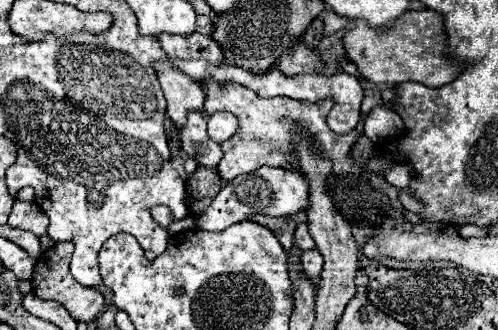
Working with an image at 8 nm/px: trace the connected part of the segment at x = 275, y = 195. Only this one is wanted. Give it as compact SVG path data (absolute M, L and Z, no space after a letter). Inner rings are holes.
M262 166L254 173L240 175L234 181L226 183L224 189L214 197L210 207L194 219L198 229L206 231L222 231L232 223L244 221L248 215L272 215L272 217L288 217L294 215L308 205L308 183L304 175L296 169L284 167Z

